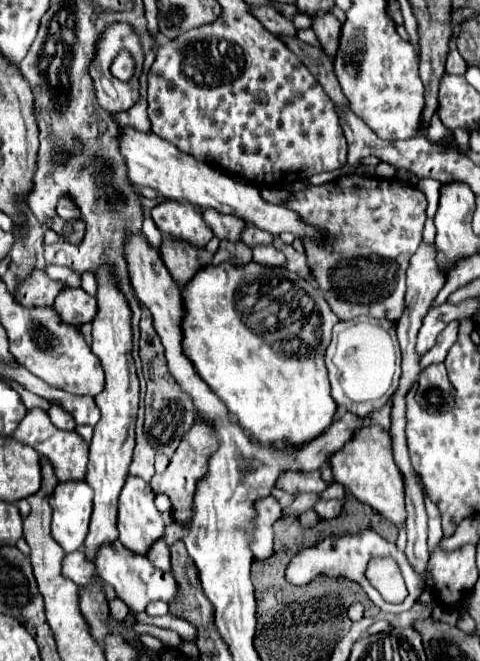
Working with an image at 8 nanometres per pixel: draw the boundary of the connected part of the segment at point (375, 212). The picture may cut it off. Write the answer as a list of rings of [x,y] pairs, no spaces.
[[[354,173],[292,193],[284,205],[332,239],[326,245],[302,239],[302,245],[310,273],[340,321],[358,315],[398,321],[404,311],[408,261],[422,243],[426,195],[400,179],[360,177]]]

